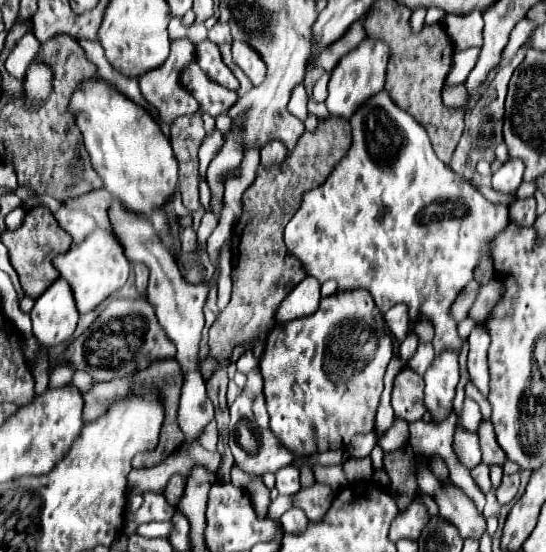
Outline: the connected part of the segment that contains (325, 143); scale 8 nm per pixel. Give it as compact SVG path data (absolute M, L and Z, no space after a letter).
M329 117L325 121L319 121L317 131L303 133L293 153L281 165L271 165L269 169L259 167L253 187L249 187L243 193L243 215L235 223L233 229L235 241L231 247L233 293L229 305L219 313L217 321L209 329L208 341L210 356L215 357L215 361L219 361L216 371L206 383L208 396L215 407L218 430L223 435L223 441L220 435L217 447L217 451L221 453L221 465L217 469L219 483L231 483L231 467L233 467L233 457L227 447L229 414L226 404L227 369L230 365L231 352L236 345L245 345L247 341L253 341L259 333L267 335L277 323L275 313L281 301L291 293L297 281L303 281L305 277L303 265L297 257L293 257L285 249L283 229L299 209L303 193L313 187L319 187L333 171L333 167L339 163L339 159L349 151L349 147L351 147L351 125L347 119Z

